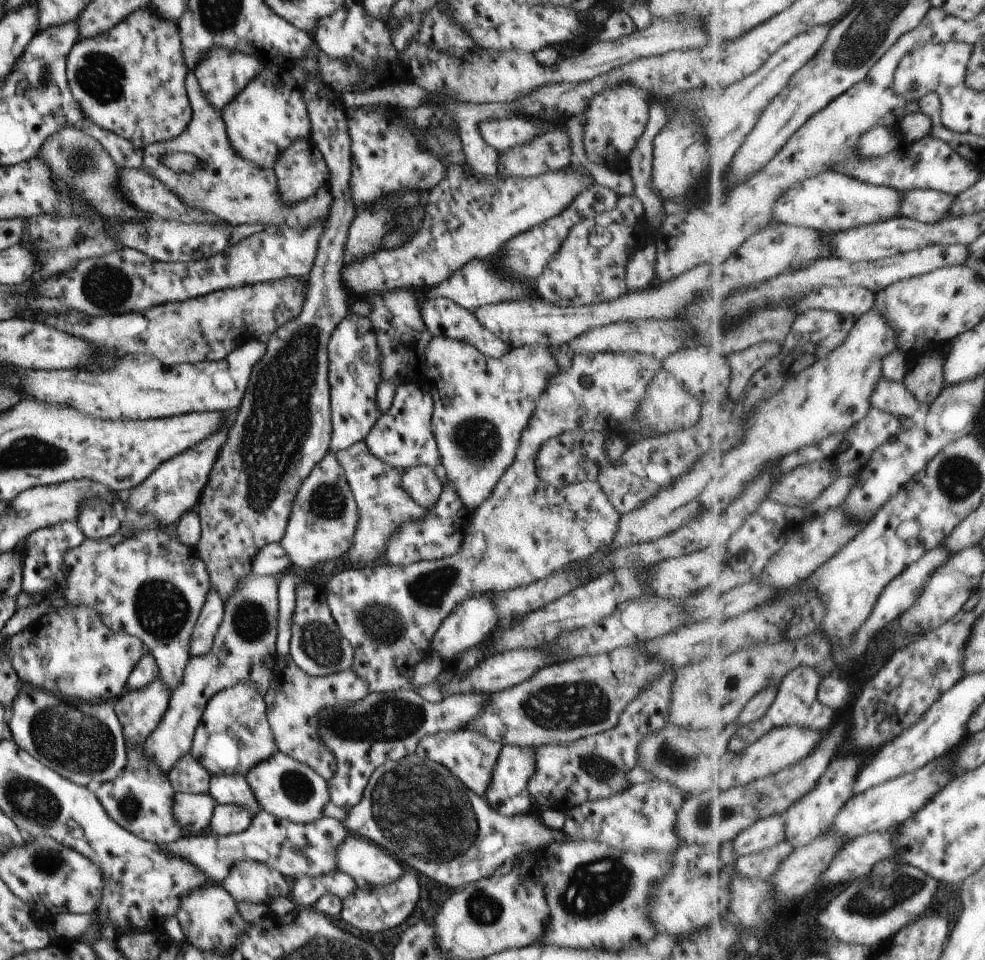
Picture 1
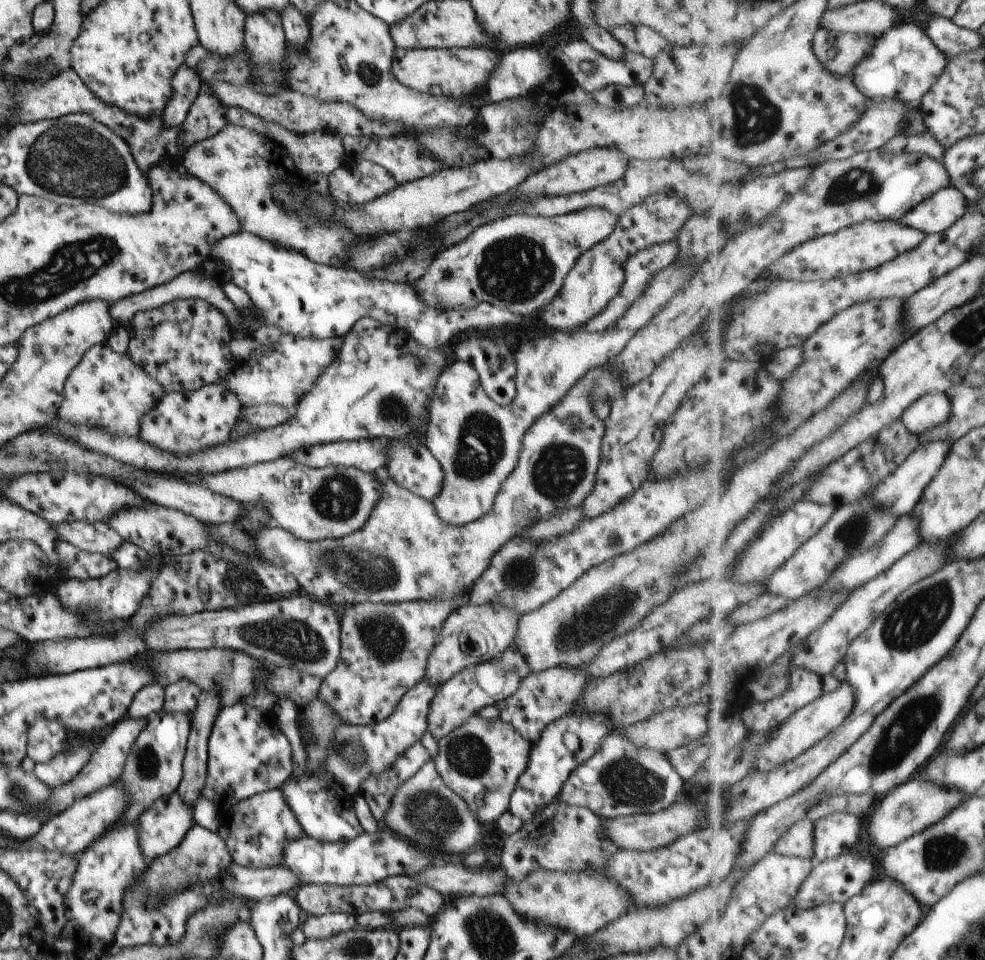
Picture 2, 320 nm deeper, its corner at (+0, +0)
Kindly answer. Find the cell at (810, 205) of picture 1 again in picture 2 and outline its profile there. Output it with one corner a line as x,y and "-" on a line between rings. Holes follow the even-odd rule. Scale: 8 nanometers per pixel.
954,185
939,190
934,197
927,198
922,205
905,214
899,222
921,230
925,234
943,233
954,226
968,212
965,194

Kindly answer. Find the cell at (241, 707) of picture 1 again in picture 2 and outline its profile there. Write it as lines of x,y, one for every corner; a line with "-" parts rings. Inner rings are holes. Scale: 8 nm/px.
236,703
222,706
207,742
206,778
200,795
219,805
228,796
239,801
279,789
292,774
291,748
283,734
259,710

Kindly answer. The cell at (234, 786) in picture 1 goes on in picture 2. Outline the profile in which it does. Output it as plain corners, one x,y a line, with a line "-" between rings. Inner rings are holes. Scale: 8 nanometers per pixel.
279,789
264,791
245,798
231,806
229,812
218,809
220,836
227,846
232,862
246,868
272,868
281,864
283,848
287,842
306,836
299,828
295,816
285,806

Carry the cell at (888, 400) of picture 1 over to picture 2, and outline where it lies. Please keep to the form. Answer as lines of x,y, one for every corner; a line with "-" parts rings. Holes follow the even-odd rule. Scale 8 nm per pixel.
945,392
927,394
913,402
901,416
901,421
907,430
913,434
923,434
933,426
945,424
951,418
951,400

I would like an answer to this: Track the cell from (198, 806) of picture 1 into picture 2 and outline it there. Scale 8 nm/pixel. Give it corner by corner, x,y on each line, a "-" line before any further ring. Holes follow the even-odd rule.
177,794
157,798
137,818
139,850
146,862
163,856
179,845
194,825
193,810

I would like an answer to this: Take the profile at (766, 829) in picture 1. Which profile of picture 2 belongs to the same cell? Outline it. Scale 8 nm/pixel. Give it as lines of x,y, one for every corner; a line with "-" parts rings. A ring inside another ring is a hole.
809,818
799,820
782,838
779,838
774,849
778,854
789,857
815,857
815,823

